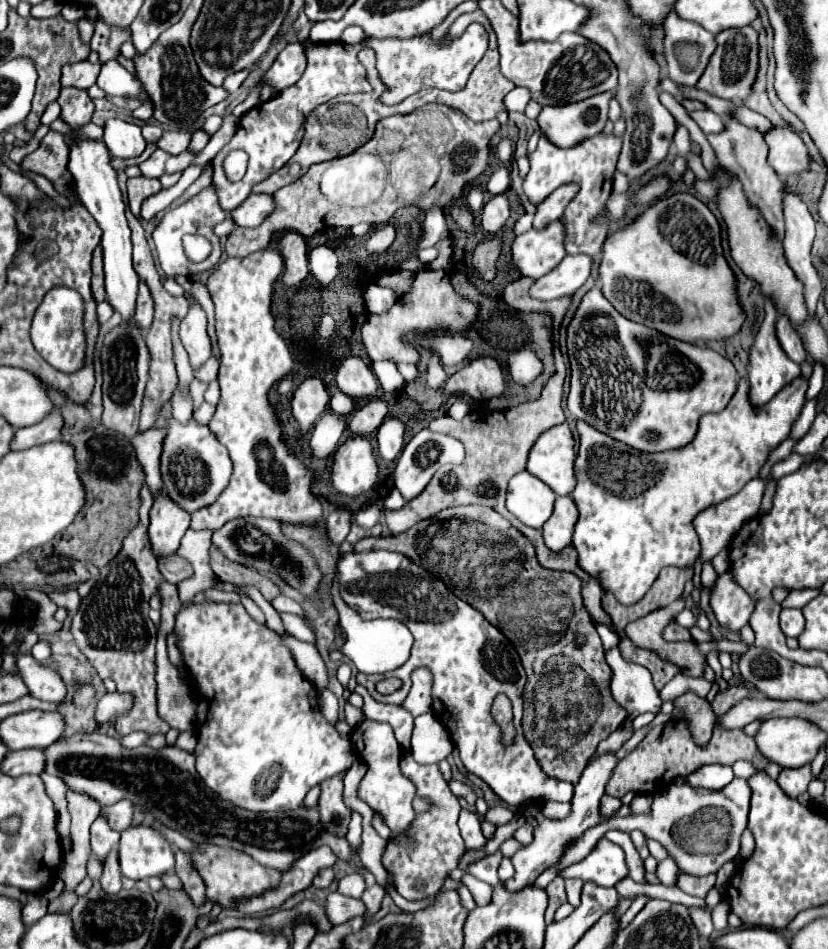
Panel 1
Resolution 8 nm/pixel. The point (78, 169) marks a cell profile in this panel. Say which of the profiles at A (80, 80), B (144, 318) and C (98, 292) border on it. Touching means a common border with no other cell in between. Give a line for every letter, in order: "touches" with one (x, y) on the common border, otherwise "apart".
A: apart
B: touches (135, 300)
C: touches (104, 272)

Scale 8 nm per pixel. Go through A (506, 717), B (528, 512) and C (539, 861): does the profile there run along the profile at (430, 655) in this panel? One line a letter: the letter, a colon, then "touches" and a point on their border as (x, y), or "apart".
A: touches (512, 714)
B: apart
C: touches (573, 792)

